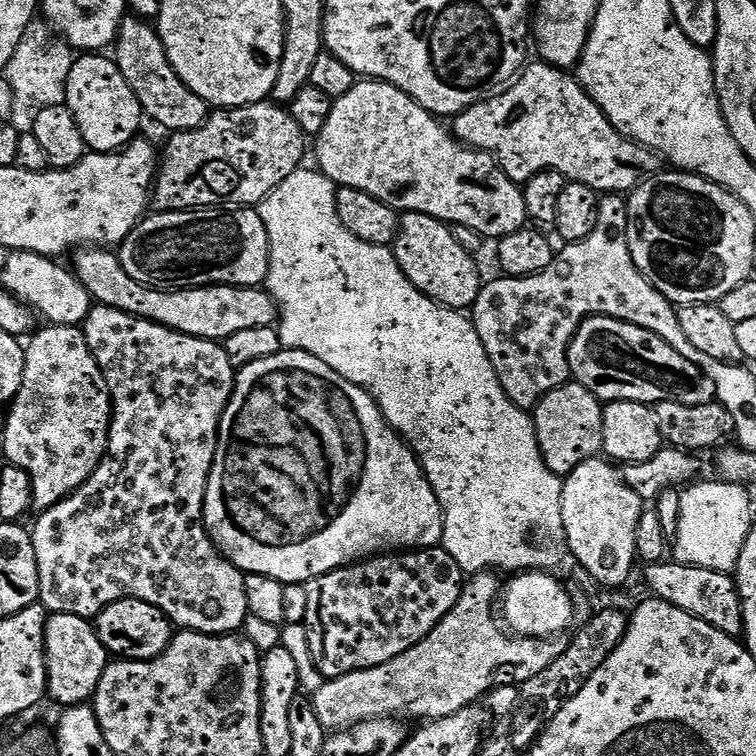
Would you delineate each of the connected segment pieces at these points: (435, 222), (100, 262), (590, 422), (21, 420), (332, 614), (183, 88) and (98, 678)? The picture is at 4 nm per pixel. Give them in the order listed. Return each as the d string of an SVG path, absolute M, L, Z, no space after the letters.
M421 212L403 213L400 228L396 231L394 251L402 274L434 302L457 310L471 309L476 303L482 287L480 272L476 269L477 257L462 250L451 227L438 218L430 218Z
M84 246L75 253L76 277L86 286L97 305L113 307L131 316L149 320L194 338L223 342L230 334L241 330L270 328L277 323L278 313L272 295L263 287L239 288L225 284L207 284L201 288L147 288L145 284L134 282L130 274L120 265L120 257L115 251L104 246Z
M575 382L550 390L536 403L536 437L546 466L558 477L570 475L582 462L597 459L602 452L604 404L590 390Z
M57 324L44 326L44 329L42 328L27 341L24 350L24 377L22 378L22 386L18 390L16 399L12 401L6 412L8 421L3 425L6 430L6 442L2 446L2 452L8 455L8 459L6 459L7 463L21 468L21 470L29 475L30 482L32 483L32 503L40 510L54 507L55 504L62 502L67 496L71 496L73 492L78 491L90 479L94 474L94 470L102 462L105 452L108 451L108 429L112 426L112 395L108 389L106 378L102 374L102 370L90 350L90 346L87 344L83 331L79 327L71 328L70 326L58 326Z
M443 547L404 550L399 554L381 554L367 560L335 568L333 572L322 574L308 581L310 606L306 609L305 626L310 638L310 654L314 654L314 666L324 675L325 680L333 680L358 670L382 666L390 658L398 658L406 650L413 648L458 602L460 592L466 583L465 573L460 571L458 562L450 558Z
M131 14L125 15L116 35L114 59L118 70L122 70L122 78L130 82L130 90L134 90L140 108L149 121L152 119L154 123L169 128L167 131L172 134L189 132L207 122L210 105L198 98L198 94L194 94L182 78L178 78L174 66L170 66L170 58L166 58L159 31L149 21Z
M51 613L46 622L44 653L49 697L53 696L60 706L86 704L95 697L98 682L102 682L102 674L108 669L110 653L102 646L102 638L98 638L95 623L89 617Z

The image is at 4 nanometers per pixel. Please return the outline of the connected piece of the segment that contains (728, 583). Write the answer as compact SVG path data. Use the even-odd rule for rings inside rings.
M675 562L649 564L643 571L644 580L652 591L649 593L655 599L670 602L670 606L678 606L678 610L686 610L686 614L694 614L694 618L702 618L702 622L714 626L714 630L722 630L722 634L743 637L742 602L736 589L736 581L729 573Z

